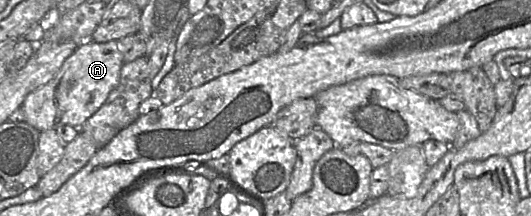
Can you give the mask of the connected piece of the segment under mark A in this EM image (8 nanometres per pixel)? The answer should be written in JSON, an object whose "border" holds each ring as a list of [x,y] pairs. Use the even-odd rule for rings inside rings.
{"border":[[[85,40],[64,61],[54,78],[26,96],[20,107],[25,121],[39,132],[55,129],[59,125],[80,128],[118,85],[123,64],[123,55],[116,40],[104,43]]]}

